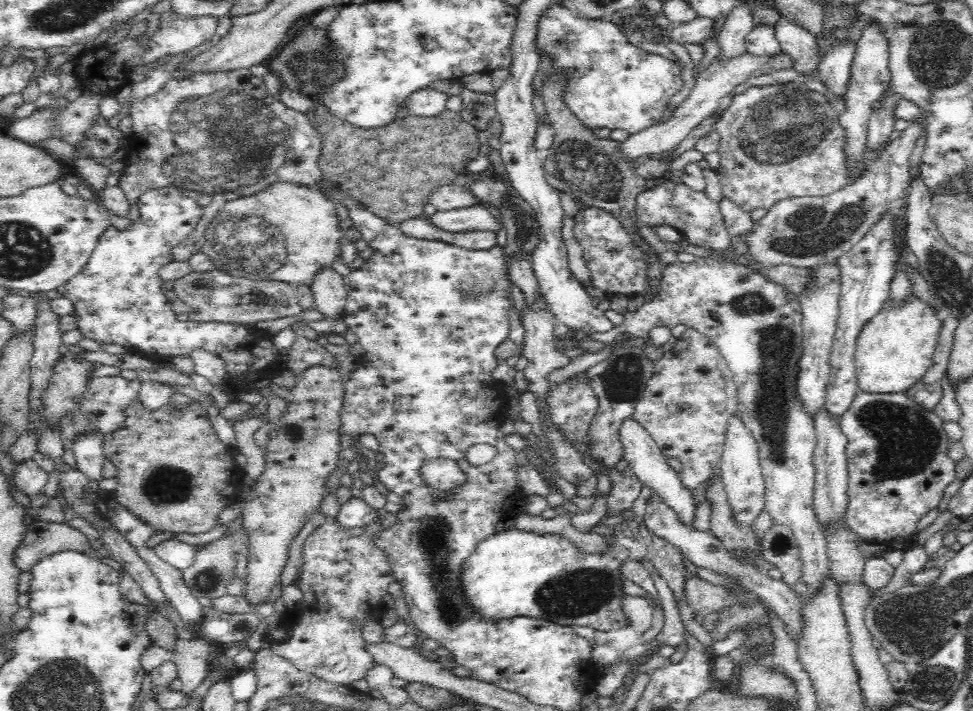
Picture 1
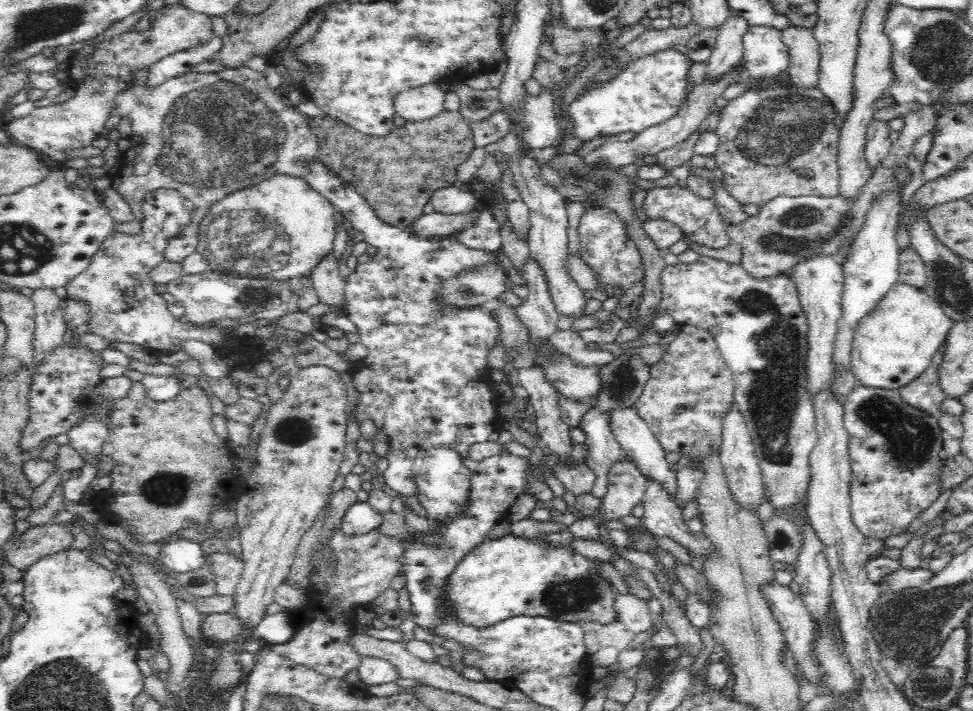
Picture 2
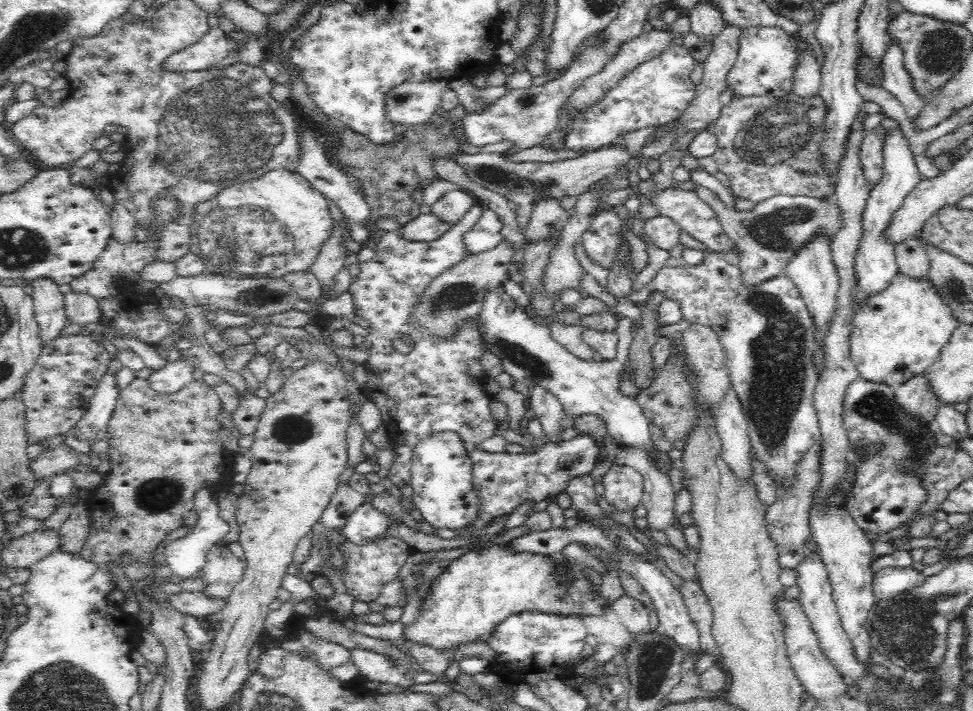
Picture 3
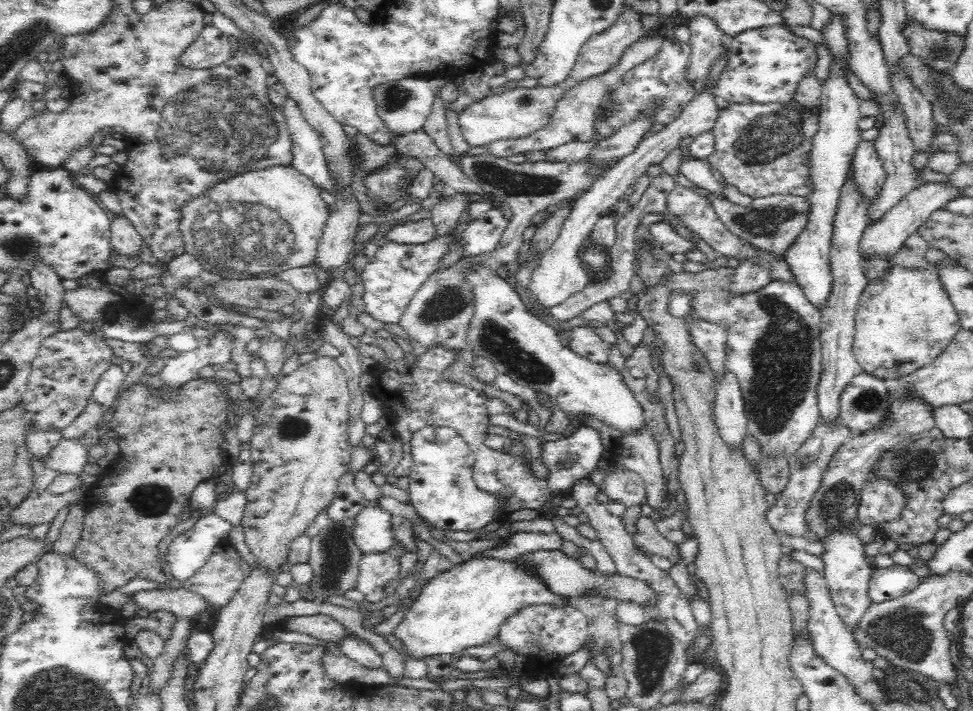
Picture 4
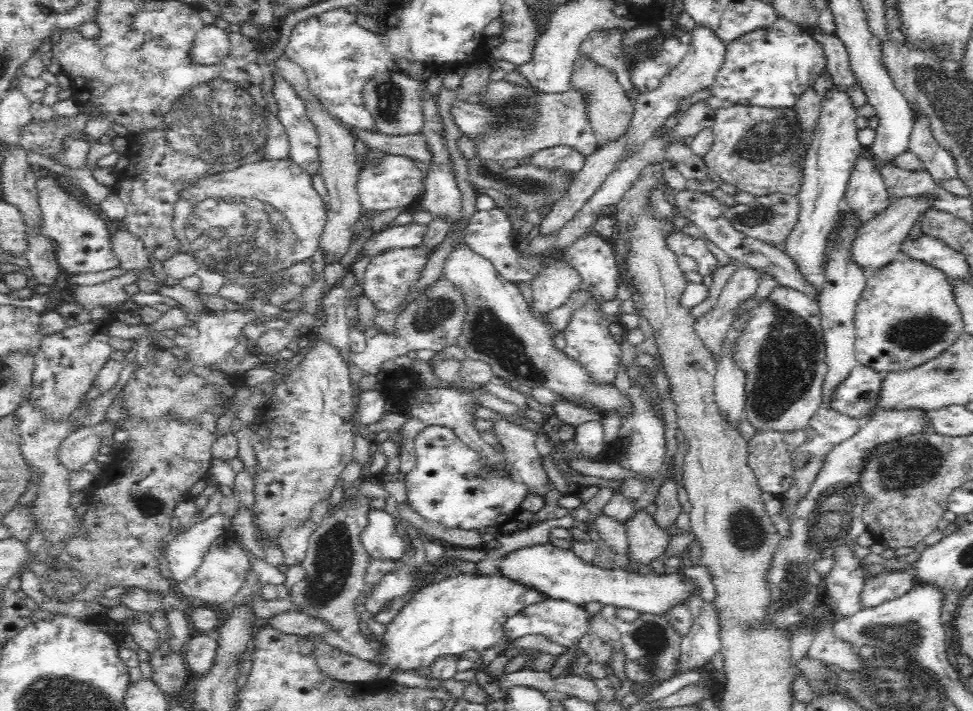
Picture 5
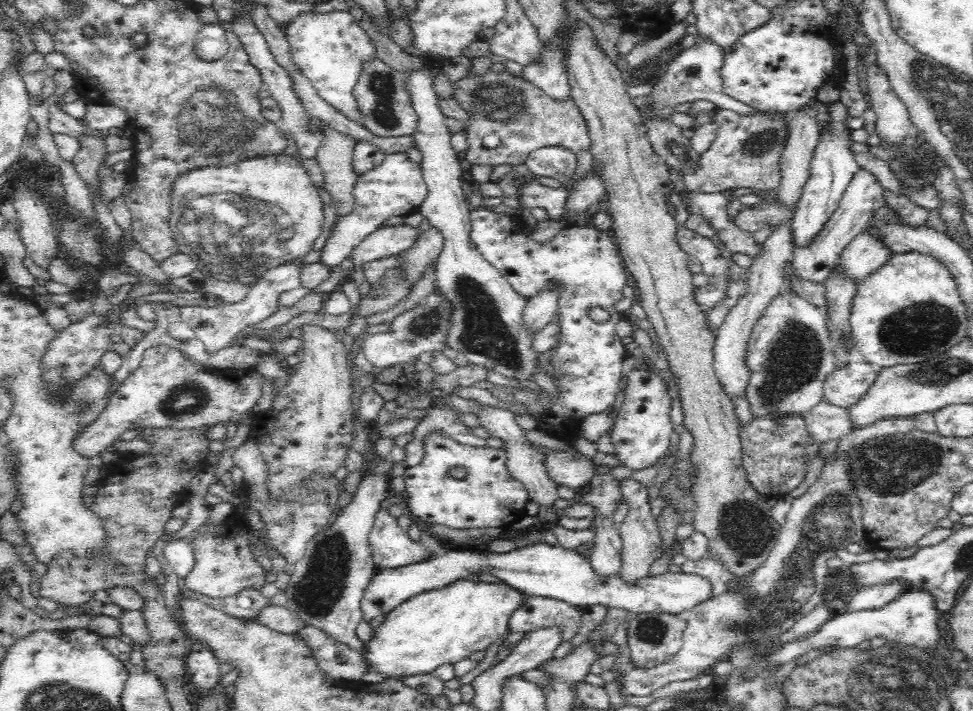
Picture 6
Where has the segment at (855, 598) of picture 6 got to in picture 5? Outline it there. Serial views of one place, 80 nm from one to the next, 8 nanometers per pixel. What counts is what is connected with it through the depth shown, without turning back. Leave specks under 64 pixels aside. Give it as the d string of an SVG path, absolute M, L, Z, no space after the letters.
M901 570L884 572L878 578L866 578L864 588L860 591L860 607L862 609L875 608L895 600L907 594L915 584L913 576Z

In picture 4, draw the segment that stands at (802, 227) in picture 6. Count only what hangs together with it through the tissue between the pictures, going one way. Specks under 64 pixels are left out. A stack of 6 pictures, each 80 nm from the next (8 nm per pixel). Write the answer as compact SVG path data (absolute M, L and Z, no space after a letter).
M831 16L830 22L822 29L824 39L830 45L830 54L834 55L830 64L829 76L821 84L821 107L818 112L818 131L812 138L812 150L808 154L807 169L809 173L808 194L803 197L808 205L808 212L804 228L788 246L785 259L796 275L798 286L804 291L808 301L821 308L822 303L830 292L832 277L830 276L829 254L833 236L833 226L838 210L840 195L849 180L850 166L856 150L861 144L862 132L858 122L862 118L859 112L860 98L846 84L843 77L843 62L839 58L847 58L847 40L843 31L843 24L839 18Z

